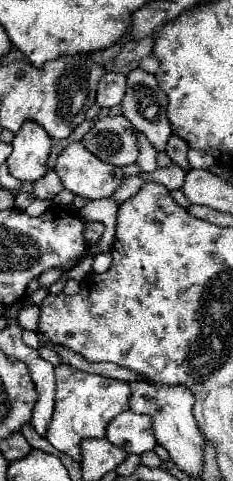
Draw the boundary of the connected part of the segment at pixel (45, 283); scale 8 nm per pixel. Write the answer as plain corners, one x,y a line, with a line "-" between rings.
49,269
49,271
45,271
45,273
39,277
39,287
41,287
41,289
49,289
61,275
63,275
63,271
59,271
59,269

